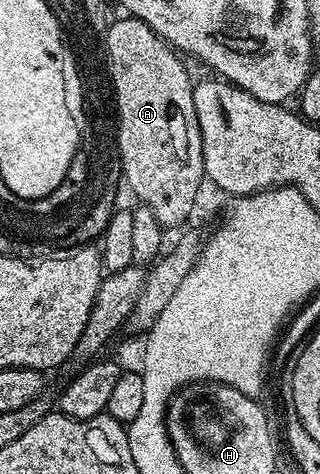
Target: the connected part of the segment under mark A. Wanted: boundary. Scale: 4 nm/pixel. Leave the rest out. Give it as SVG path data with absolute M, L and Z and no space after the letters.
M133 17L120 18L119 26L112 28L108 34L108 49L111 49L112 69L115 69L116 87L119 90L120 113L123 114L123 137L117 139L120 147L120 168L122 170L123 180L132 188L132 193L137 197L140 205L150 207L150 211L154 211L154 219L158 219L158 223L165 227L171 225L183 226L188 216L192 213L192 208L196 205L196 200L200 197L200 184L205 184L204 176L204 160L202 159L202 135L198 131L198 115L194 111L194 95L192 87L193 78L188 78L188 69L183 65L181 54L173 49L167 41L163 41L144 21L139 21Z

